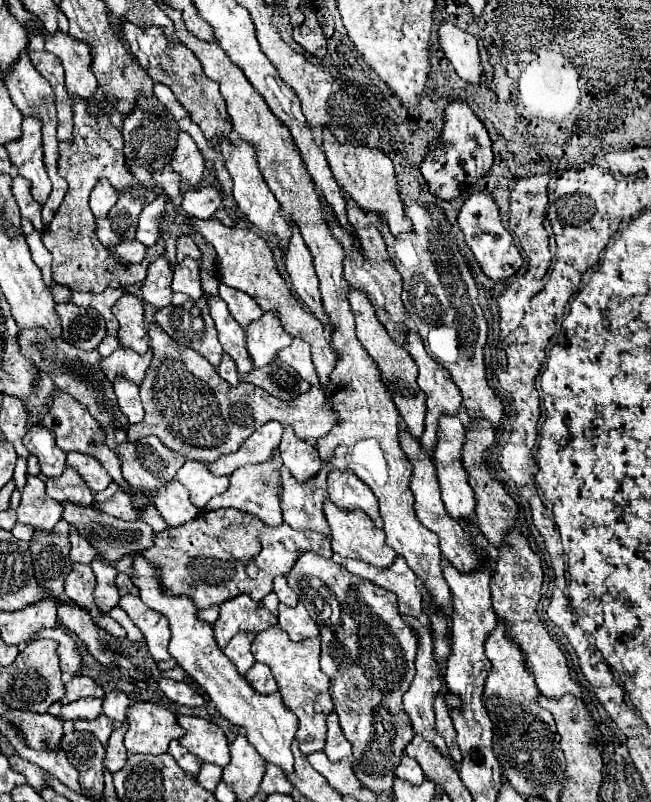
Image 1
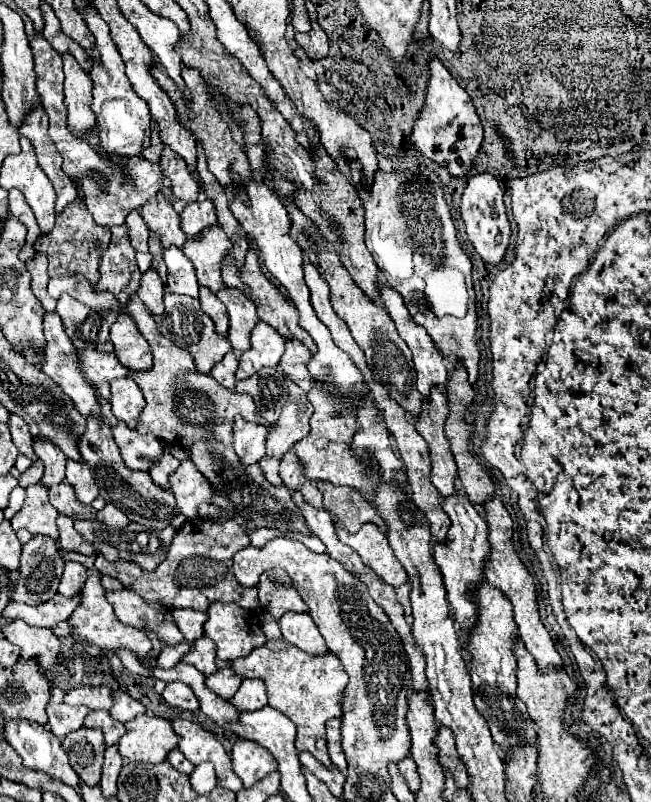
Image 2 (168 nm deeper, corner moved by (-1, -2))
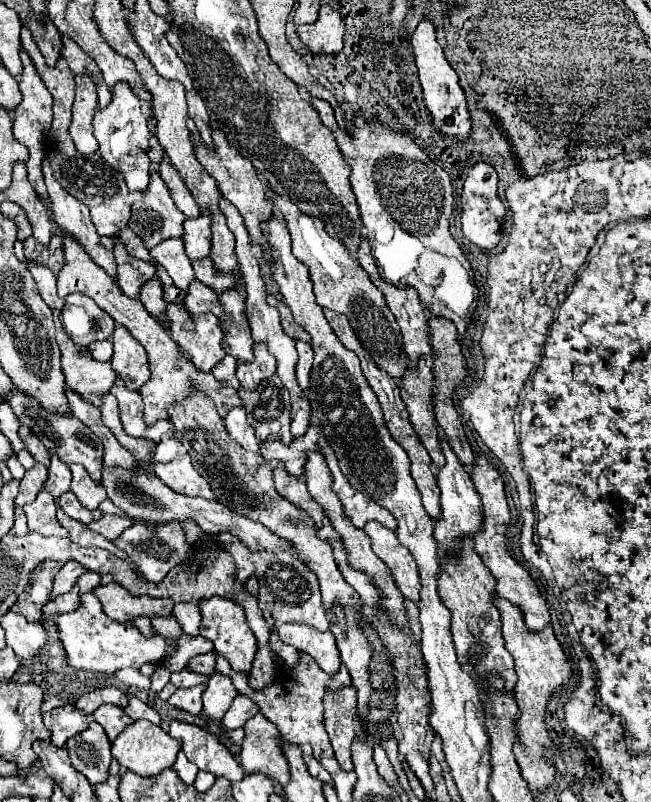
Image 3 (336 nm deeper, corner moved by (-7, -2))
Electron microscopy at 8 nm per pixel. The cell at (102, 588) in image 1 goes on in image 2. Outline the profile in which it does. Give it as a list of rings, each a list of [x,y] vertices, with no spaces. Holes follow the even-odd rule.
[[[93,573],[87,581],[85,581],[85,587],[83,587],[83,599],[81,599],[81,605],[73,611],[73,615],[69,617],[69,623],[73,627],[71,631],[71,637],[77,641],[77,643],[89,643],[93,647],[99,649],[99,653],[107,653],[107,651],[119,651],[119,649],[129,649],[137,655],[139,661],[143,661],[149,651],[151,651],[151,641],[147,639],[147,635],[135,627],[127,627],[123,625],[115,613],[113,613],[113,607],[107,603],[105,599],[105,589],[101,587],[99,583],[99,575]]]

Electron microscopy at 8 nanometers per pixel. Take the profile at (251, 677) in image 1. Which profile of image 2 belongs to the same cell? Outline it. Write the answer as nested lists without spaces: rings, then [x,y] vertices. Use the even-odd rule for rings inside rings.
[[[245,679],[239,691],[231,697],[231,705],[237,711],[257,711],[267,705],[267,689],[259,679]]]

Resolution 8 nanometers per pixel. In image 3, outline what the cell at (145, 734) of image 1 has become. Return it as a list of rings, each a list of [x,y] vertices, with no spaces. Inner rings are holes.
[[[137,719],[133,721],[113,743],[111,751],[113,757],[121,763],[121,767],[135,771],[139,775],[157,775],[159,771],[163,771],[165,767],[171,767],[177,759],[177,753],[181,749],[179,739],[173,739],[167,731],[163,731],[159,725],[153,725],[145,719]]]

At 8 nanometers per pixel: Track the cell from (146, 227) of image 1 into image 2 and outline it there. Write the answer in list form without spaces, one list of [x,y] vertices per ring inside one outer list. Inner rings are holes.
[[[131,211],[131,213],[127,215],[127,219],[125,219],[125,225],[127,225],[127,229],[129,229],[129,241],[131,241],[133,249],[145,253],[145,251],[149,249],[149,247],[147,247],[149,229],[147,229],[147,225],[143,223],[139,211]]]

